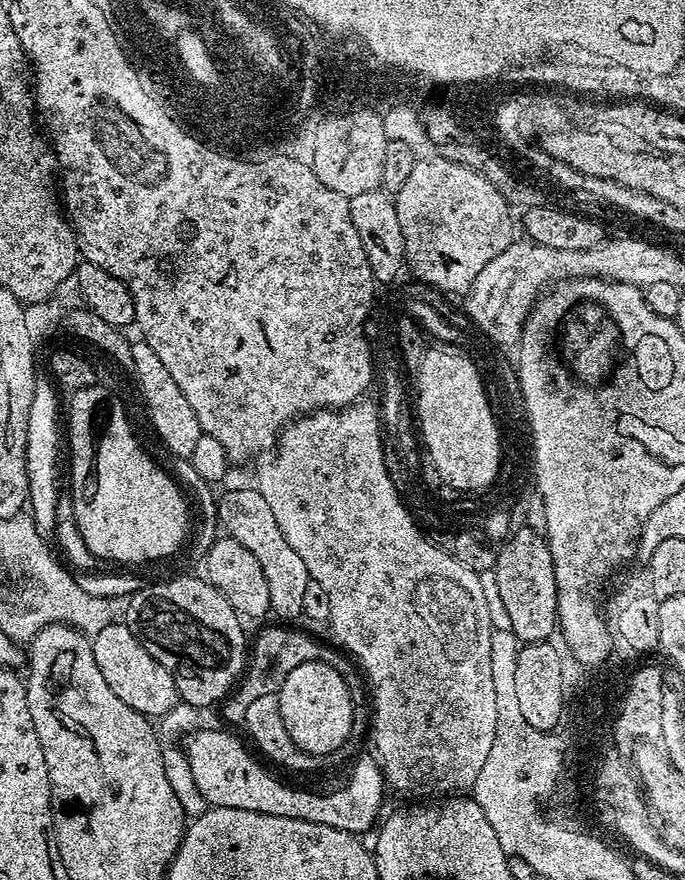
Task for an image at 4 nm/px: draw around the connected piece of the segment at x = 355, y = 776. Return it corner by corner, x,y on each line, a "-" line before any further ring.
201,728
193,731
184,740
189,739
183,742
182,749
188,756
194,786
209,805
305,820
322,826
334,826
338,830
353,834
364,834
372,823
377,823
376,815
384,804
386,781
383,767
371,755
362,757
353,766
352,777
345,788
340,788
329,796
319,796
318,793
307,792
304,788
291,788
290,785
283,784
278,777
271,776
263,768
265,765
251,751
248,753
244,749
243,739
240,741
238,737
231,736
228,732
219,732
216,728
204,728
201,732
200,730

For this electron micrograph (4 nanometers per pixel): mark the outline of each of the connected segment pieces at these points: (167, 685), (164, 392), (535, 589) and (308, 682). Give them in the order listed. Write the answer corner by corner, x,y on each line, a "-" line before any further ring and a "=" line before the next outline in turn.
123,622
106,626
92,641
95,662
107,685
132,709
149,718
161,718
179,703
179,692
173,676
152,658
=
142,338
137,339
132,345
134,356
134,370
131,375
136,379
136,384
140,387
140,396
144,399
144,404
148,407
148,420
152,423
152,428
156,431
156,436
173,452
176,456
190,458
194,454
194,446
198,438
202,435
198,414
194,414
194,409
190,407
190,402
186,402
186,394
174,382
170,370
162,366
162,361
154,350
=
522,532
520,536
516,537
516,541
507,543
499,549
496,553
497,562
494,569
495,576
497,578
498,591
502,598
502,604
504,606
503,613
506,615
509,627
512,629
513,634
517,640
520,641
521,645
525,644
543,644
553,639
552,635
557,635
558,632
558,621
560,619
560,611
558,610
558,594
556,593
556,575
554,574
554,562
552,561
552,555
548,549
548,543
541,543
536,536
529,535
529,532
=
306,660
286,675
278,693
282,722
305,754
327,758
347,742
352,732
352,692
348,684
345,676
322,660

